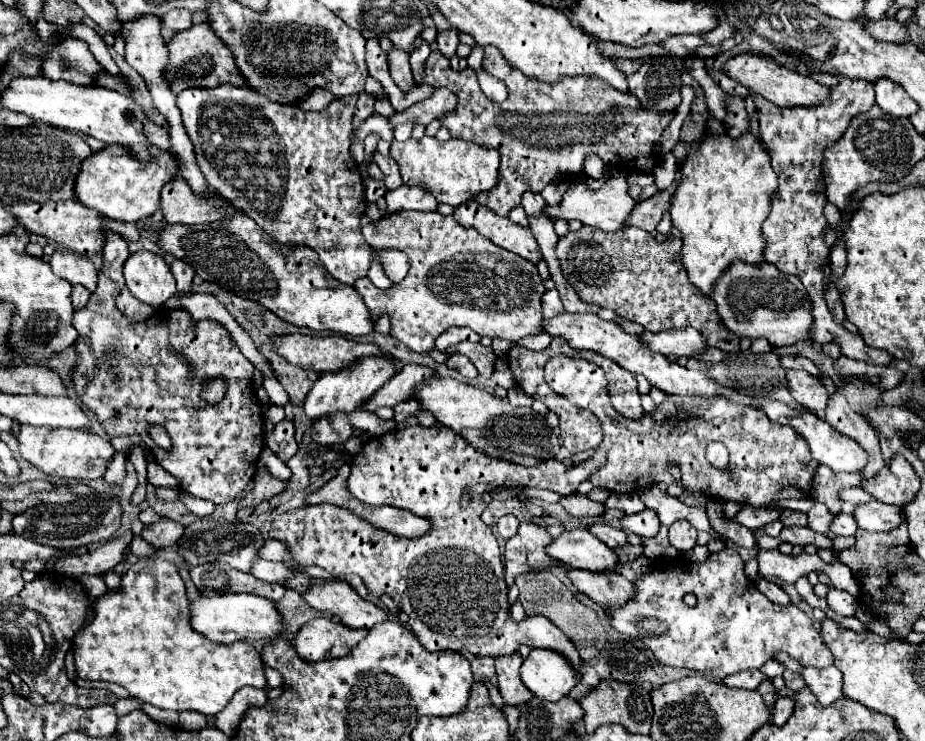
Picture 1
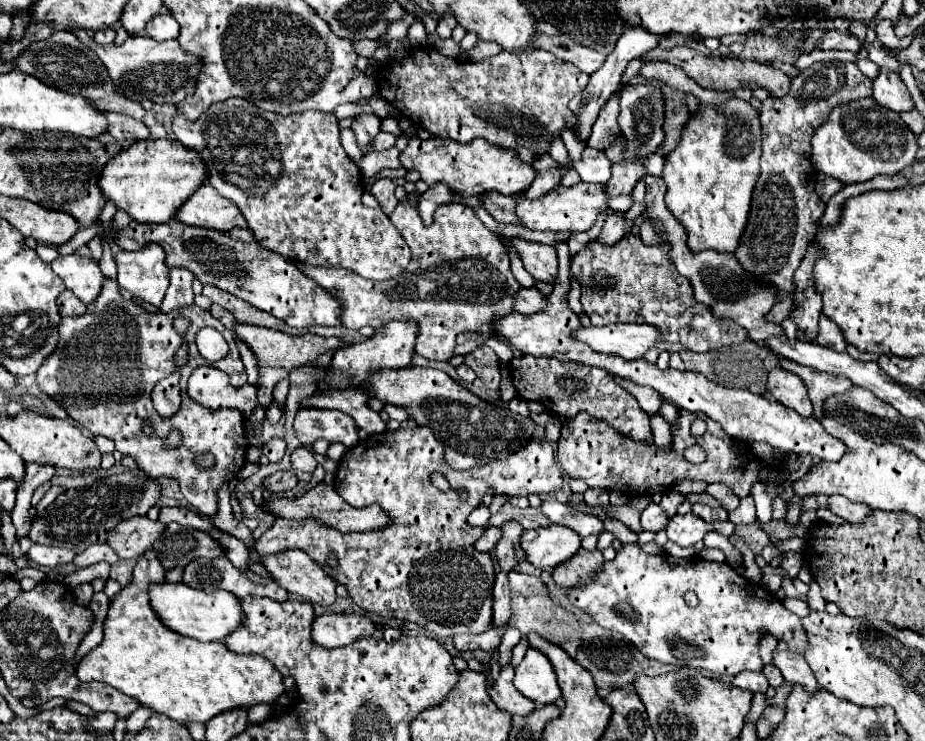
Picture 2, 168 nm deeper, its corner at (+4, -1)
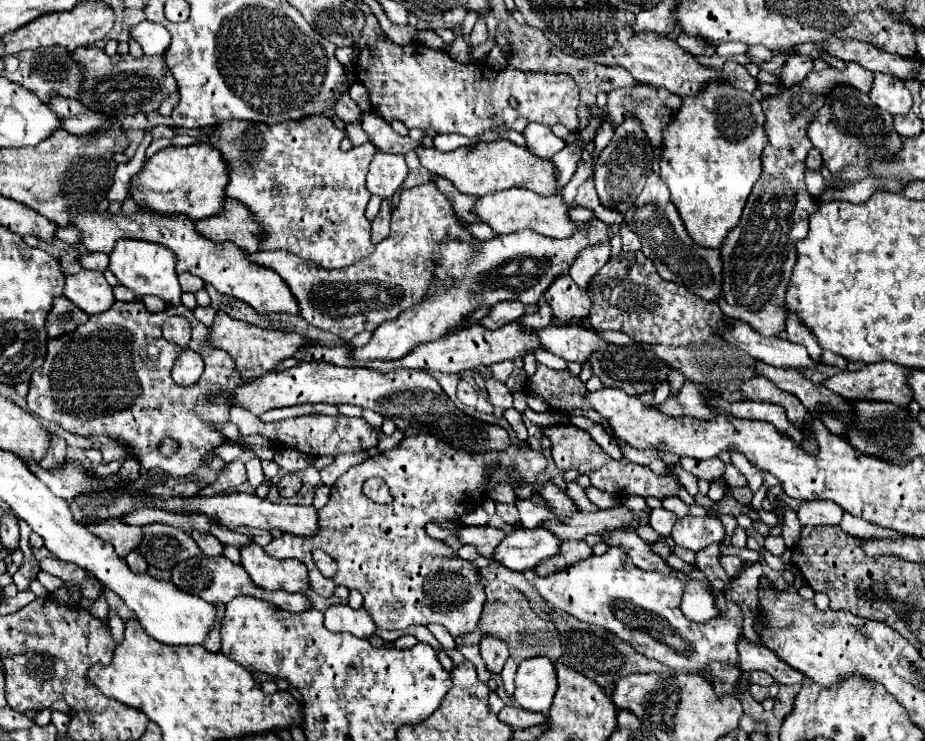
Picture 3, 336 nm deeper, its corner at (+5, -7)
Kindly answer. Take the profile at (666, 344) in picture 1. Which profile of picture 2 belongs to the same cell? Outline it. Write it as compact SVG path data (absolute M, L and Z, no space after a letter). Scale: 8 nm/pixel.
M627 323L585 327L579 329L575 337L595 351L621 355L625 359L641 359L649 347L663 343L661 329L653 329L653 325L627 325Z

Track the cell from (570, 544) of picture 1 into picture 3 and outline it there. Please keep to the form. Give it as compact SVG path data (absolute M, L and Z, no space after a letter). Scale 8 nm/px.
M544 527L514 529L492 553L492 559L512 571L530 571L536 563L554 557L560 549L560 539Z

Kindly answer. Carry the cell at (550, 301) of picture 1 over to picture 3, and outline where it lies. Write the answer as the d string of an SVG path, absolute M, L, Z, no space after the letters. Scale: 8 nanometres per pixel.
M496 303L488 315L484 315L484 319L480 319L480 325L488 327L488 329L498 329L502 325L508 325L516 319L520 319L524 315L524 305L522 303Z

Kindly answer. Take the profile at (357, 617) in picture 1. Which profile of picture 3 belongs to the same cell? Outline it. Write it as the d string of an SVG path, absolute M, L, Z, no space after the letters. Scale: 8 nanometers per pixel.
M256 543L240 547L242 567L256 587L266 591L284 589L288 593L302 593L308 585L308 571L298 559L274 559Z

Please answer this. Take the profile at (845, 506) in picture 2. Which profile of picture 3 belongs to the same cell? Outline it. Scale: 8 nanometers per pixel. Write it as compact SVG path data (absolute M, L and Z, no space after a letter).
M806 501L796 509L800 525L838 525L844 509L832 501Z

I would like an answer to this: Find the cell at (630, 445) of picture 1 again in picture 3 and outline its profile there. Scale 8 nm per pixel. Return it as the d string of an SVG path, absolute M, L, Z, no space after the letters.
M562 423L548 425L548 427L542 427L542 435L552 441L552 459L558 469L562 469L562 471L578 469L580 473L588 475L592 485L598 487L600 491L612 493L616 497L654 495L658 499L662 499L666 495L676 495L676 491L678 491L678 479L674 475L656 475L652 469L640 467L628 459L622 459L622 461L612 459L610 455L606 455L602 451L602 447L586 431L582 431L574 425L562 425Z

